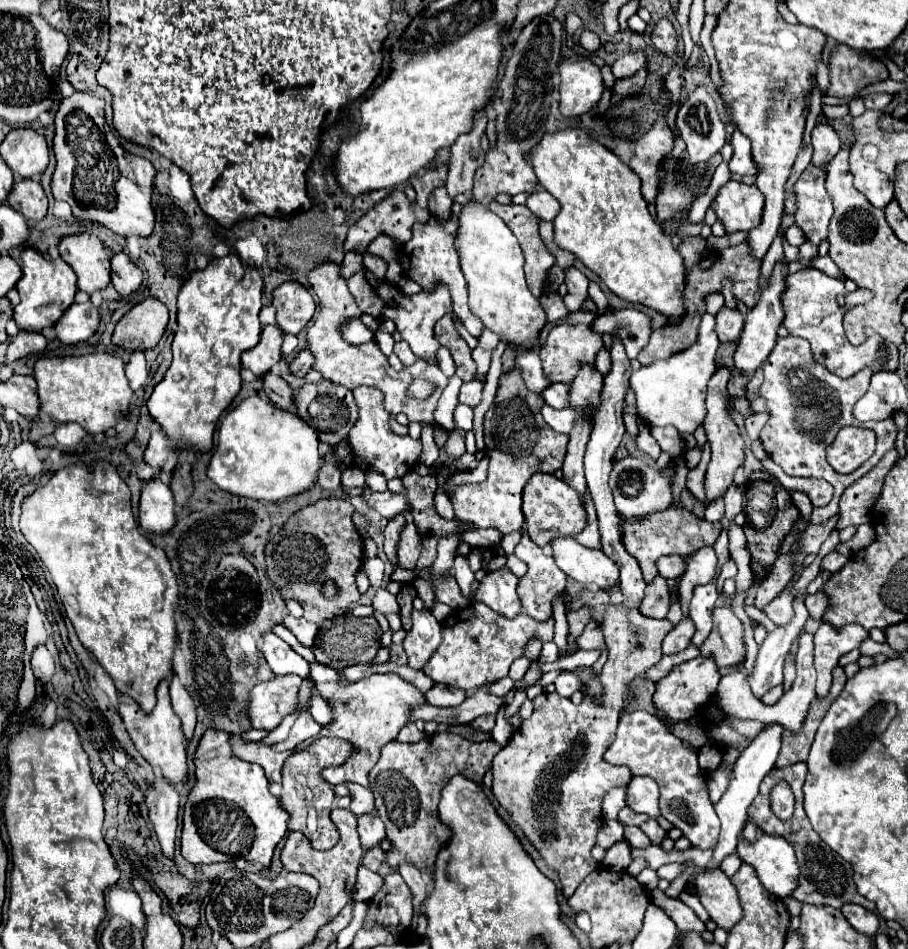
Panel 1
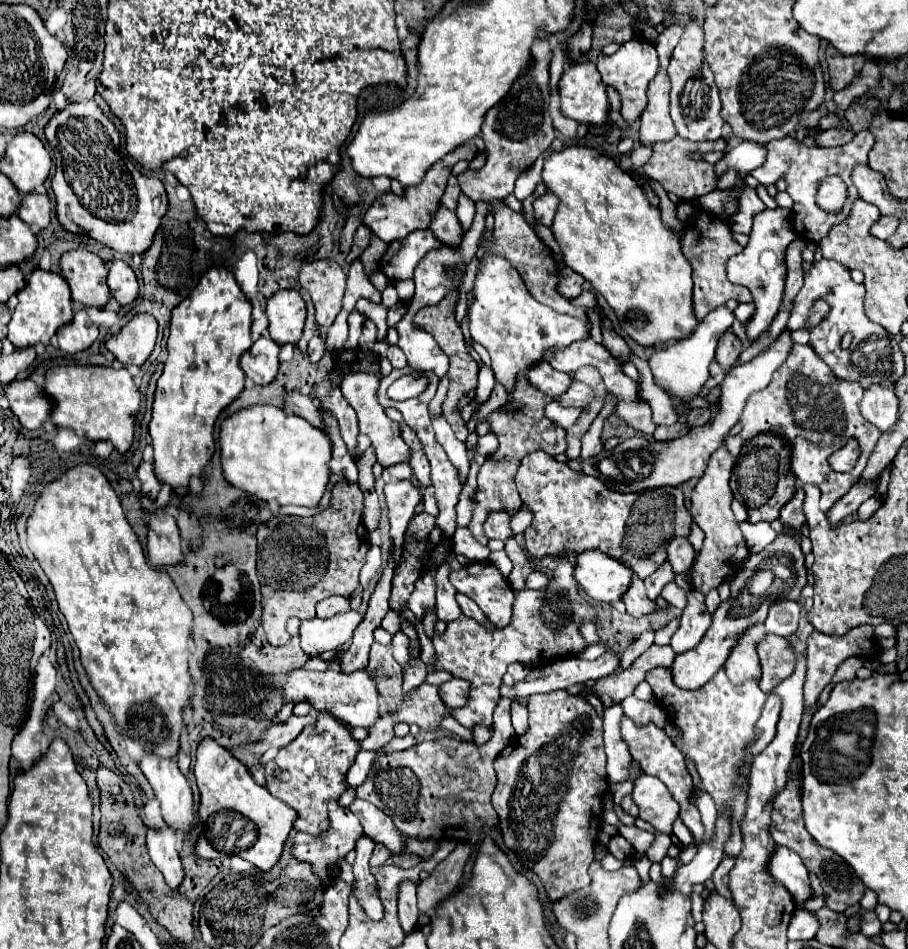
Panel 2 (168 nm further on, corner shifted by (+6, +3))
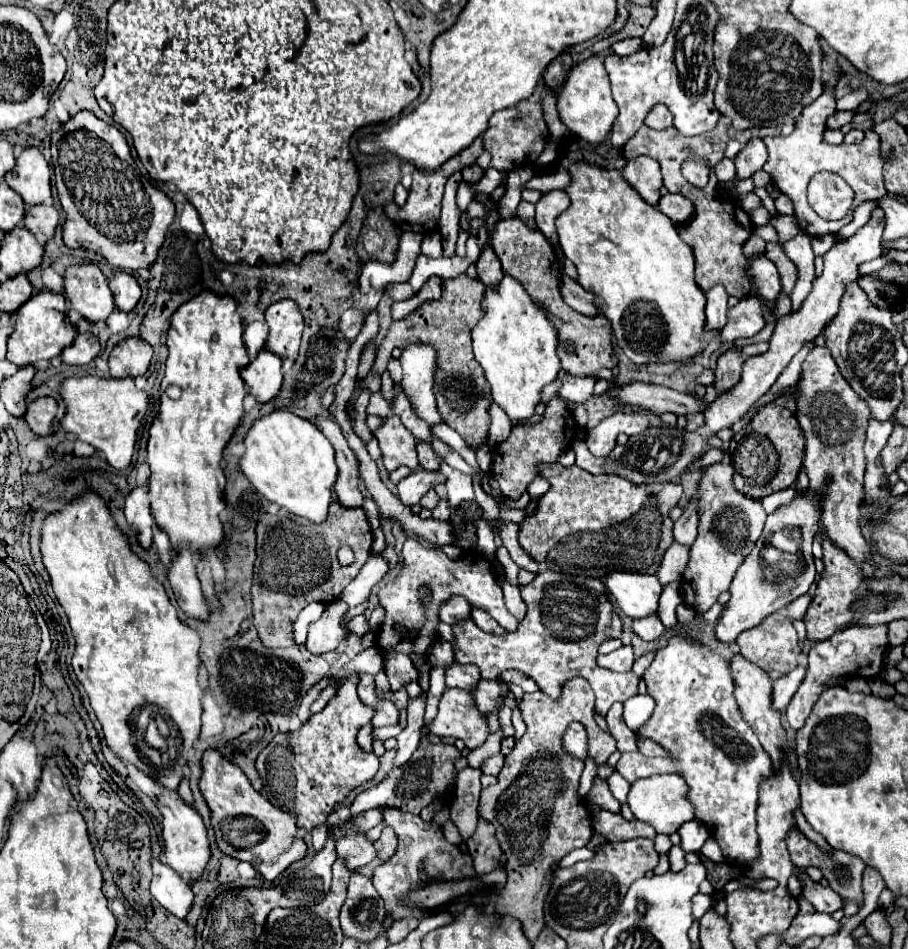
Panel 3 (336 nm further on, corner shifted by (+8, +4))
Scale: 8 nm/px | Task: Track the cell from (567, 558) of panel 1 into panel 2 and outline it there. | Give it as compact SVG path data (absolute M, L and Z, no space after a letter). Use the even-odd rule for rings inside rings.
M584 552L574 568L576 582L596 602L620 602L632 584L632 572L602 552Z

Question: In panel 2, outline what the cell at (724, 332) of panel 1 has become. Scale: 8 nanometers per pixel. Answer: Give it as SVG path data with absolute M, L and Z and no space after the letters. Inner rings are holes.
M726 332L726 334L720 338L720 342L718 342L716 362L728 372L728 370L732 370L732 366L738 364L740 352L742 352L742 342L740 342L732 332Z

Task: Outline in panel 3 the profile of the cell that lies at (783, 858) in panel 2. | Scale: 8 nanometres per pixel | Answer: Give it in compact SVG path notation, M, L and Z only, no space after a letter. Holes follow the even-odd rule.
M794 867L794 877L802 883L802 891L800 891L800 899L806 899L808 903L814 905L816 911L822 913L834 913L836 909L842 909L842 899L840 895L836 895L830 887L824 887L816 881L812 881L806 871Z

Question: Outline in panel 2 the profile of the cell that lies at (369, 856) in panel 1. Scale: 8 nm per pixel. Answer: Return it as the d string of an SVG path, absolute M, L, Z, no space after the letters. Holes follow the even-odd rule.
M376 844L374 854L372 854L372 858L370 858L370 866L374 866L374 868L382 866L390 856L392 856L392 854L390 854L390 850L388 850L384 844Z

